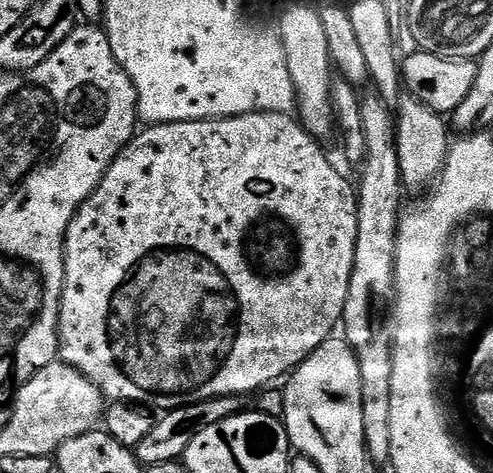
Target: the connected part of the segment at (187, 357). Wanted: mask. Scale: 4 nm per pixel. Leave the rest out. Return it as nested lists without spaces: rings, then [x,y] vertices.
[[[243,113],[237,117],[215,117],[209,121],[165,121],[158,125],[141,128],[132,142],[114,159],[114,163],[106,171],[104,178],[89,197],[80,204],[80,210],[68,228],[64,240],[64,286],[60,300],[60,351],[59,360],[65,365],[72,365],[79,373],[86,375],[90,383],[94,383],[109,402],[126,401],[140,407],[151,407],[153,410],[167,411],[177,409],[190,403],[198,403],[215,397],[244,397],[253,393],[259,394],[269,388],[280,376],[291,374],[296,366],[302,364],[314,350],[337,332],[344,320],[346,295],[350,291],[350,275],[354,271],[354,247],[358,243],[358,196],[357,190],[332,166],[330,158],[324,154],[319,140],[313,137],[295,116],[287,113]]]

